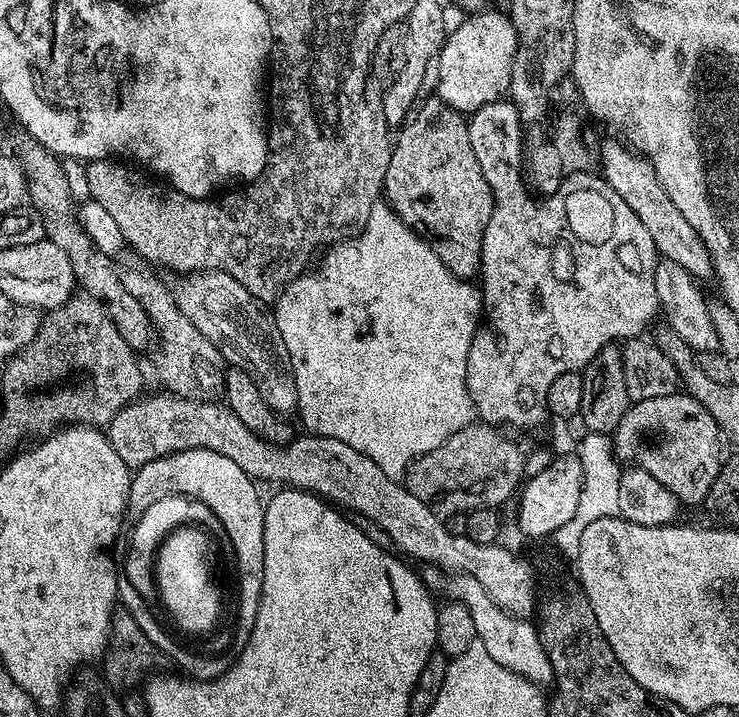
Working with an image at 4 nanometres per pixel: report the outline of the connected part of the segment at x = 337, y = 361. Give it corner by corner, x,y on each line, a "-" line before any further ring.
378,202
374,210
370,210
370,222
366,222
359,236
331,245
323,256
324,265
321,266
320,272
309,270
298,279
290,281
282,289
274,304
276,325
282,334
282,342
286,342
286,350
290,354
290,362
298,386
298,417
300,416
301,422
308,427
305,429
311,435
338,438
338,442
346,442
346,446
354,446
354,450
366,454
366,458
370,458
370,462
374,462
378,470
382,470
382,474
386,474
392,480
400,480
411,468
412,461
442,446
446,438
458,434
458,430
473,423
474,405
468,393
466,366
470,346
482,324
481,289
477,285
475,288
475,283
458,279
441,260
430,258
423,235
400,220
400,215
387,202

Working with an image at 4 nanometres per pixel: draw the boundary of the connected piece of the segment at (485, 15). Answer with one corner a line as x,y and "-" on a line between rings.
477,11
469,15
469,20
462,21
457,28
455,25
449,31
444,45
439,48
436,72
434,68
434,76
437,76
435,95
445,100
456,112
471,114
487,103
494,103
495,100
501,99
509,91
511,64
514,62
516,48
519,46
519,38
512,25
511,15
504,13
503,16
500,12
490,11

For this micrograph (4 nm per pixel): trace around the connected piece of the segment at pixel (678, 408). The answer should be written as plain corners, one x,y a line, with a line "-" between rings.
687,394
635,401
614,433
615,455
624,462
638,461
639,467
658,478
684,506
709,499
722,463
720,440
722,444
722,433
714,418

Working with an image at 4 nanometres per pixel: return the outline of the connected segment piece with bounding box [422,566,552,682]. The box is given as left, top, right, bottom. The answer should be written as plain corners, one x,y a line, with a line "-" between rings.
428,566
424,570
422,579
433,593
449,592
452,595
449,597
455,598
470,610
470,614
474,618
476,639
482,642
482,646
486,646
486,650
490,653
490,658
494,658
494,662
514,670
518,675
525,676
533,682
552,680
552,663
540,641
537,625
531,619
511,616
505,608
495,604
478,582
478,578
463,574
449,575
439,566

